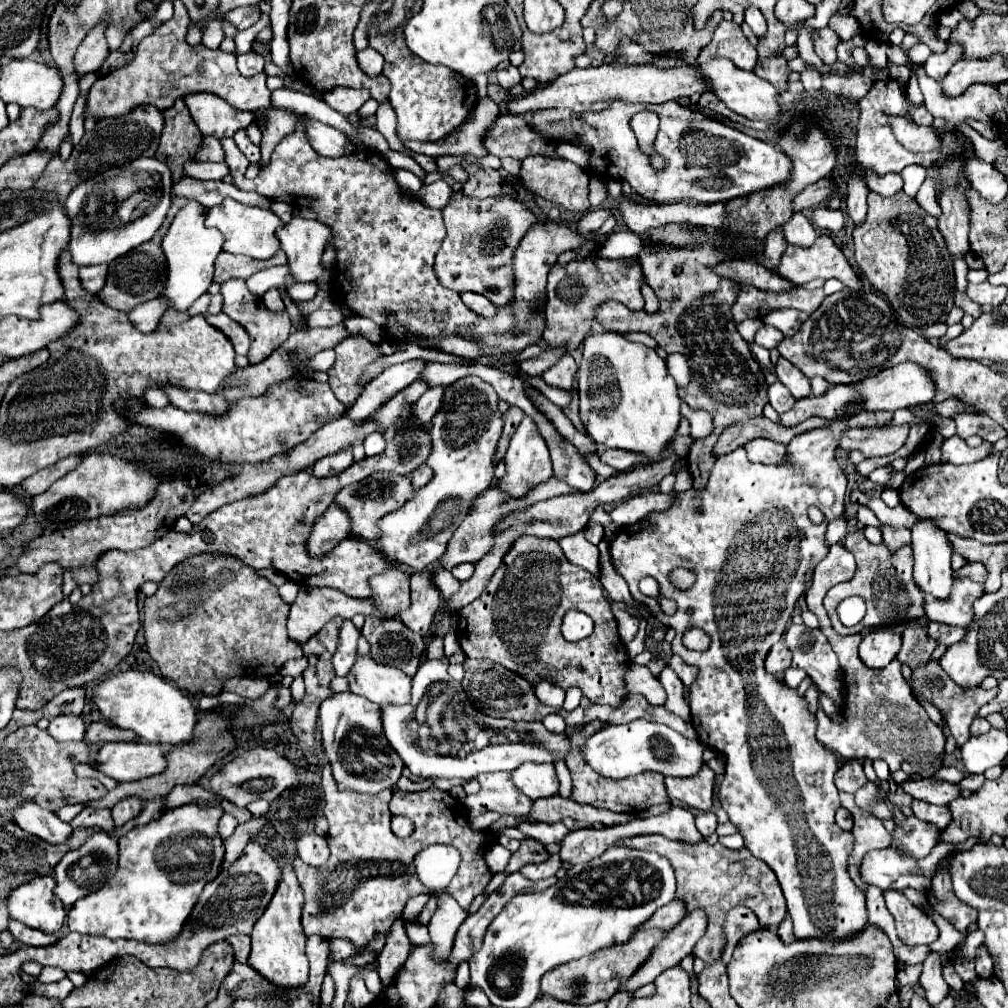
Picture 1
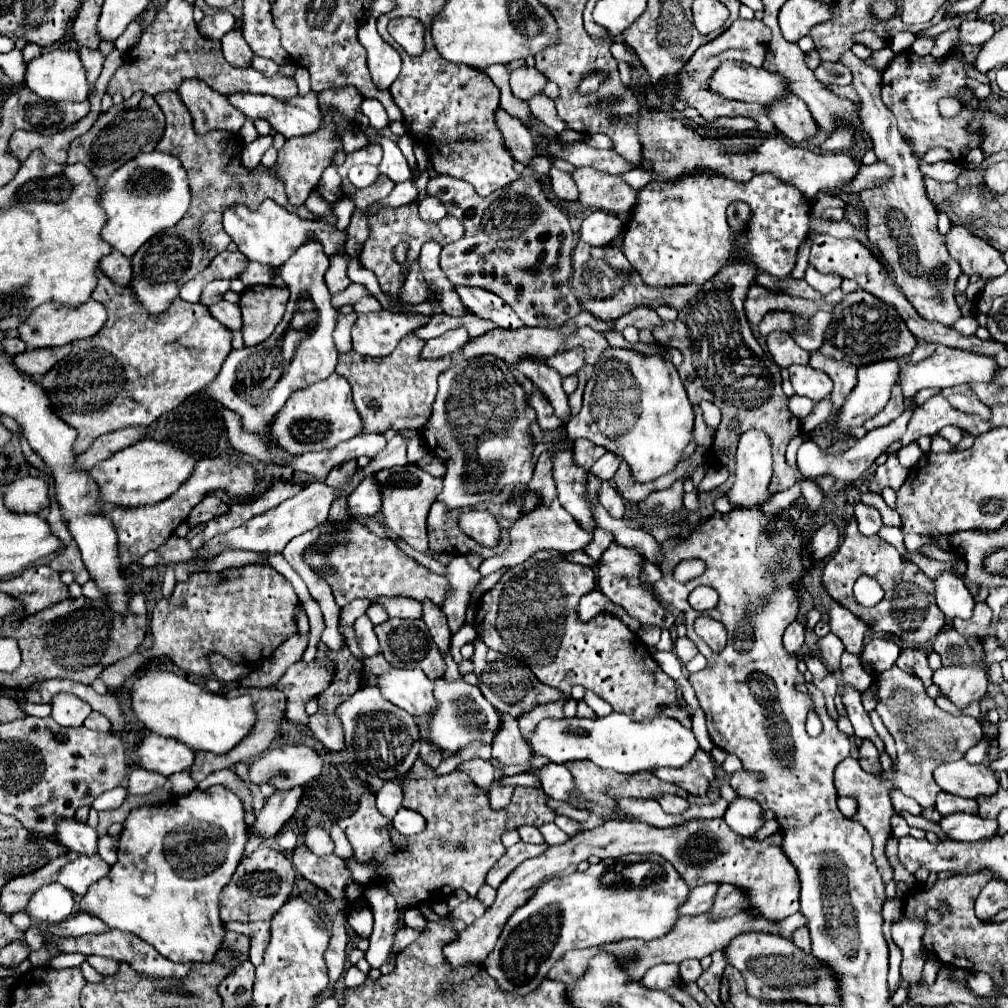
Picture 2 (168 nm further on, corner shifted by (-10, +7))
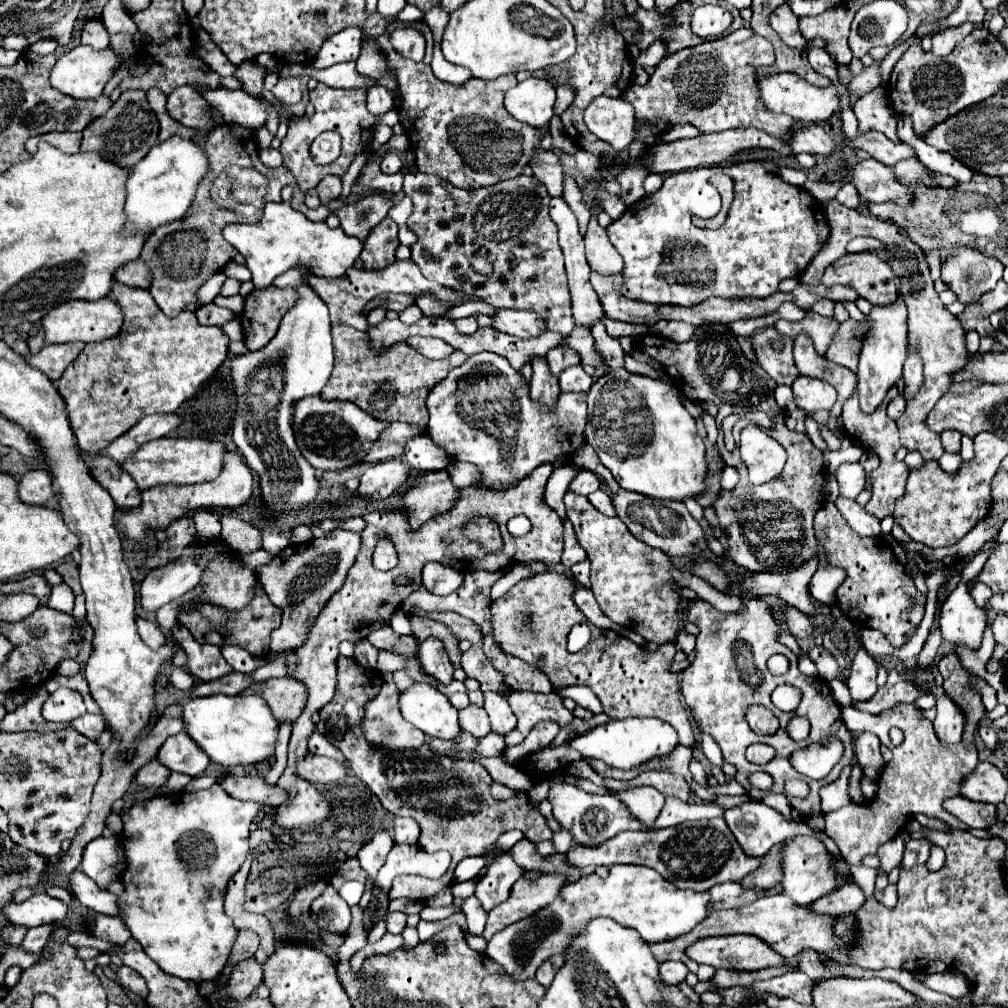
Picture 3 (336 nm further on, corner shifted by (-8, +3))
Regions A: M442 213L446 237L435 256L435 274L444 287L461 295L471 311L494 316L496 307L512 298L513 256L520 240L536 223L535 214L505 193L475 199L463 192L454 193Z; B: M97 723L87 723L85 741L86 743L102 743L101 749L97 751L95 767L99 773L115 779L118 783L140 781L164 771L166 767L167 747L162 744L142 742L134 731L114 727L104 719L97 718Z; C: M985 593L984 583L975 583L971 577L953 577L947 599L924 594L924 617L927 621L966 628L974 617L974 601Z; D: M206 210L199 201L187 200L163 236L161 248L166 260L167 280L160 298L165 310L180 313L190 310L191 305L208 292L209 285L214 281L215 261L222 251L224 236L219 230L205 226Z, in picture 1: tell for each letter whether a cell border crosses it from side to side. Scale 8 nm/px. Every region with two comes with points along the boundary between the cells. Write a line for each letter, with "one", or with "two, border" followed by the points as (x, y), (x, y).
A: two, border (460, 294), (466, 290), (479, 292), (496, 306)
B: two, border (140, 741), (108, 741), (102, 743)
C: one
D: one

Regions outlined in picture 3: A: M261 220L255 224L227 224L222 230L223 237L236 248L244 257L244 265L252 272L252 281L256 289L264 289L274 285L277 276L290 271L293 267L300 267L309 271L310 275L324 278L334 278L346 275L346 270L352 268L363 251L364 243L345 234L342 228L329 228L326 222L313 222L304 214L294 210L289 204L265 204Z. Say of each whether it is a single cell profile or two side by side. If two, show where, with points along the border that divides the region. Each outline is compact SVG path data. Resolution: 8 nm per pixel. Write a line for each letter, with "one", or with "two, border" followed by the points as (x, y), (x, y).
A: one

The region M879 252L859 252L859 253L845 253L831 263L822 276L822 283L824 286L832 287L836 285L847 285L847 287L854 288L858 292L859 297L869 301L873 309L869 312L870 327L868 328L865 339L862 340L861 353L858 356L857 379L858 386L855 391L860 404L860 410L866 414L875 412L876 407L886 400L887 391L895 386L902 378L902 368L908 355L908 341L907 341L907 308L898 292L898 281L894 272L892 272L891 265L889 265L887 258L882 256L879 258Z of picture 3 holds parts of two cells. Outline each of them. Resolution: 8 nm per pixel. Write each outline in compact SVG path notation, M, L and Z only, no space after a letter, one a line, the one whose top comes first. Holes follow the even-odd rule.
M859 252L859 253L845 253L831 263L822 276L822 283L824 286L832 287L836 285L847 285L847 287L854 288L858 292L859 297L869 301L874 307L887 307L896 304L900 297L898 292L898 281L894 272L892 272L891 265L889 265L887 258L882 256L879 258L879 252Z
M902 299L887 307L874 307L869 312L870 327L862 340L861 353L858 356L857 379L855 391L860 410L866 414L875 412L876 407L886 400L887 391L902 378L902 368L908 355L907 308Z

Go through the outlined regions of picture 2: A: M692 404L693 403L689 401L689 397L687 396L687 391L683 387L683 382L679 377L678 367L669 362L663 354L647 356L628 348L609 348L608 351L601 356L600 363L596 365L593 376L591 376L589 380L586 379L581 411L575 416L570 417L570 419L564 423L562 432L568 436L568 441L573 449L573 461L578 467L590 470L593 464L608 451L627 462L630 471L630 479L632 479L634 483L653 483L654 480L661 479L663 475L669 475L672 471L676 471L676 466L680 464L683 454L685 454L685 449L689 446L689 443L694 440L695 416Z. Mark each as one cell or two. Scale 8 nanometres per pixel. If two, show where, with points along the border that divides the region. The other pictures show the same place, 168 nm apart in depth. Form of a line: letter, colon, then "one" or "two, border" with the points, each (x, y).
A: two, border (569, 442), (574, 439), (585, 438), (606, 450)

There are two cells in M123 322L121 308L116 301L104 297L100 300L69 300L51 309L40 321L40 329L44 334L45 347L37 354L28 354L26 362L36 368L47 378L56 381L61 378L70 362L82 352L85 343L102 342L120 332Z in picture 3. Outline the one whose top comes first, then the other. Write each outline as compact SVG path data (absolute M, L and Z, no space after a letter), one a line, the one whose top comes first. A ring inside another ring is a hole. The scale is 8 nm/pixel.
M104 297L100 300L69 300L51 309L40 321L46 345L69 342L102 342L120 332L123 322L121 308L116 301Z
M84 342L45 345L37 354L29 353L26 362L31 368L46 374L49 380L56 381L61 378L70 362L79 356L84 346Z

